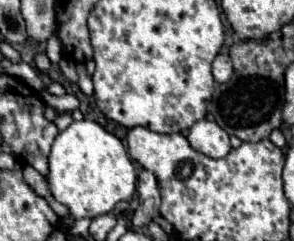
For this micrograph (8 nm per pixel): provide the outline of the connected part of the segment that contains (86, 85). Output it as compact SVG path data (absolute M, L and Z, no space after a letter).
M78 64L78 66L76 66L76 70L78 70L78 74L80 74L80 80L78 80L80 90L82 90L86 96L92 96L94 88L92 88L92 80L90 80L90 76L86 74L86 68L84 68L82 64Z

